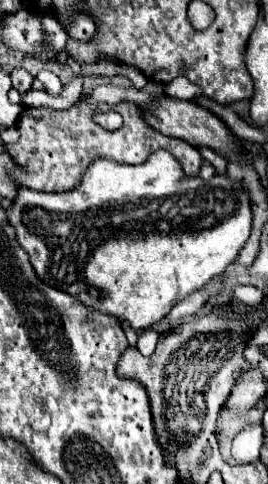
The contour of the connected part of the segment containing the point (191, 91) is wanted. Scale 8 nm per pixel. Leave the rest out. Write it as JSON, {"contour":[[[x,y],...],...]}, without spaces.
{"contour":[[[178,76],[174,78],[170,84],[164,86],[164,92],[170,92],[170,96],[178,96],[182,100],[192,100],[195,97],[202,95],[202,91],[199,86],[192,84],[188,78],[184,76]]]}

